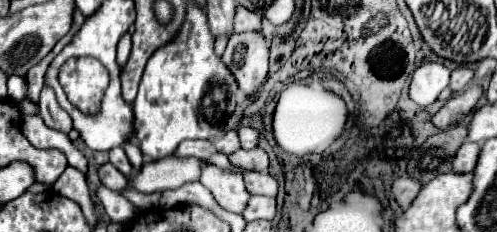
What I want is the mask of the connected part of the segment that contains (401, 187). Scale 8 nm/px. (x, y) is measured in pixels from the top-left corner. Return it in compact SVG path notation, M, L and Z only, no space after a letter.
M408 175L406 177L398 177L392 185L392 195L394 199L400 203L402 209L410 207L410 203L416 199L418 191L422 189L422 183L416 183L416 179L410 179Z

